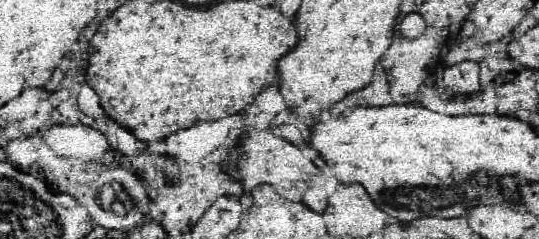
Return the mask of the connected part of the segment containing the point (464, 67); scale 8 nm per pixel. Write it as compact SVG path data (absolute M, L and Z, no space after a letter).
M460 62L442 72L442 78L438 80L438 86L442 90L450 92L478 92L480 90L480 78L478 78L478 64L476 62Z

